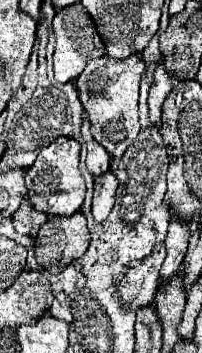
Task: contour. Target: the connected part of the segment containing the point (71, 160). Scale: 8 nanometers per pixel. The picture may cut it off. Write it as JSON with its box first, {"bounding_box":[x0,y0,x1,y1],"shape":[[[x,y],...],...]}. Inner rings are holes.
{"bounding_box":[25,136,85,216],"shape":[[[59,136],[47,148],[43,148],[31,168],[27,168],[25,184],[29,190],[29,200],[35,210],[55,216],[71,216],[81,208],[85,200],[85,180],[79,172],[79,152],[81,144],[73,138]]]}

